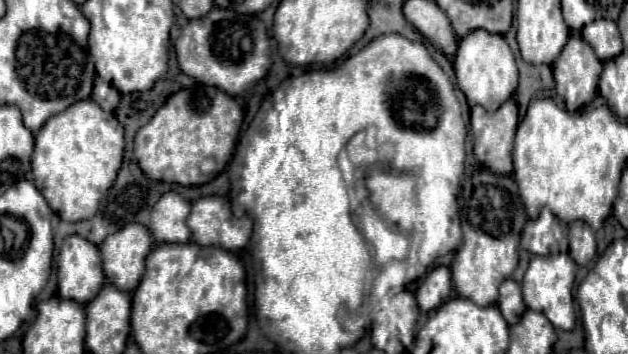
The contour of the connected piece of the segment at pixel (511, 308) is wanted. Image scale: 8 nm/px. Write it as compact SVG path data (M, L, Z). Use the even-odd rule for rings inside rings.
M506 279L500 285L500 299L498 299L498 307L504 315L504 319L508 321L508 325L516 325L516 321L520 321L522 313L526 311L526 305L522 301L522 289L516 281Z

